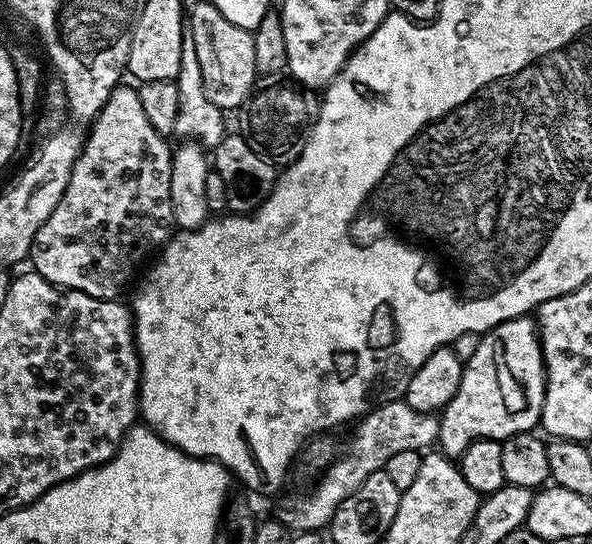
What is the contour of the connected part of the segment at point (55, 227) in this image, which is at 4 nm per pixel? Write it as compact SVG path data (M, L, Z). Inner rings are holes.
M126 84L116 86L109 100L101 108L101 112L93 119L89 128L91 132L86 133L79 158L73 164L67 191L61 196L57 208L53 208L49 220L41 224L29 255L29 262L35 265L32 266L34 273L40 274L54 286L64 290L80 290L94 298L118 299L119 293L127 285L128 287L132 285L133 279L140 273L144 263L173 234L171 216L173 150L170 145L167 147L168 139L156 132L153 124L149 124L149 119L145 117L145 108L141 108L139 91L134 85L131 86Z

